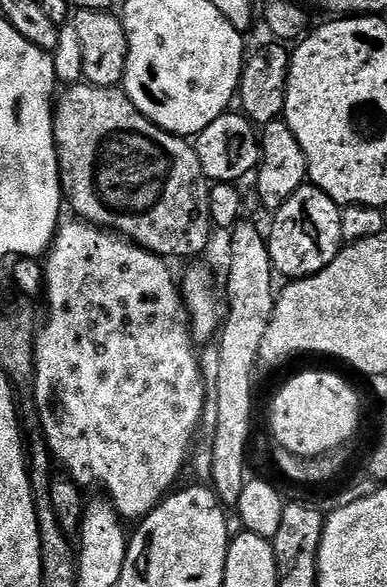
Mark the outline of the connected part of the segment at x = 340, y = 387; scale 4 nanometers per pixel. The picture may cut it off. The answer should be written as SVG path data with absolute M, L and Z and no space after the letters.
M297 373L274 395L269 425L280 448L300 457L318 457L350 444L361 425L361 401L337 373Z

